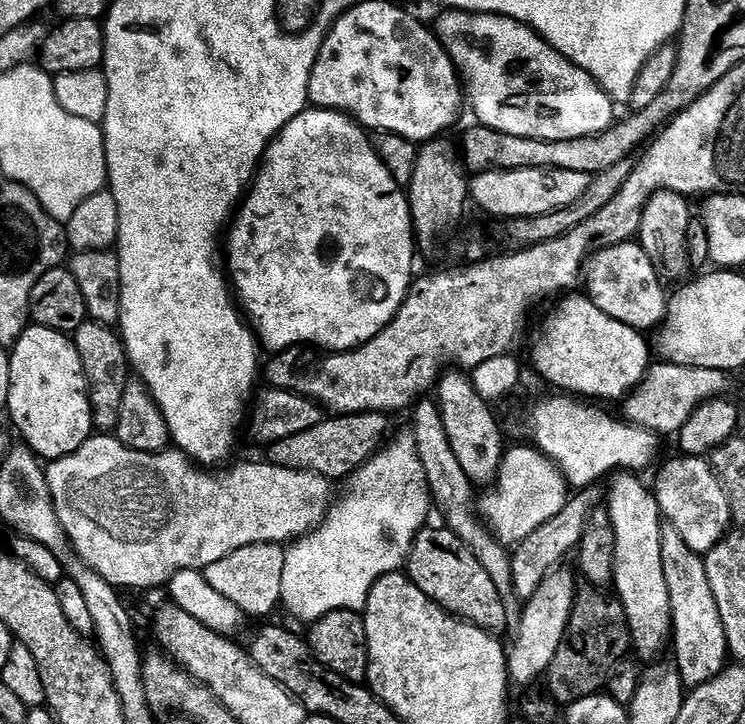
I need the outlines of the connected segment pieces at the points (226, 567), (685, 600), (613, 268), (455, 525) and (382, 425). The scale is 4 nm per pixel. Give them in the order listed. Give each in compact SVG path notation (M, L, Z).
M255 544L242 546L226 558L218 558L210 567L203 569L206 582L222 594L231 604L240 608L245 617L268 616L282 601L282 566L285 549L279 544Z
M670 526L665 527L662 534L662 570L666 573L666 590L672 607L672 631L676 640L674 663L685 689L691 690L710 682L729 663L726 630L706 578L704 556L690 550L690 546L682 542L682 534Z
M634 240L618 246L595 251L585 261L584 286L588 298L604 314L639 332L657 329L666 319L668 294L665 294L661 275L650 262L649 255Z
M420 398L415 401L411 412L410 435L412 441L416 443L418 458L422 462L427 489L435 499L437 496L444 503L444 508L448 511L447 527L455 532L456 537L467 548L471 548L478 558L478 562L482 562L486 574L490 574L490 578L494 578L494 586L498 586L500 593L507 593L512 583L512 557L509 549L490 538L489 533L483 527L480 529L472 521L471 514L468 513L468 499L472 496L474 484L462 470L462 466L458 466L458 458L454 458L454 450L450 450L450 438L446 438L446 426L442 426L440 405L436 403L435 399Z
M359 412L356 416L333 415L310 430L302 430L302 434L290 434L290 438L274 442L267 449L267 459L283 468L317 472L327 480L339 482L343 476L351 477L355 474L389 443L393 435L392 420L393 417L387 412Z

